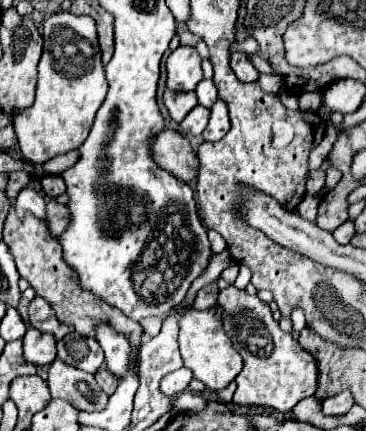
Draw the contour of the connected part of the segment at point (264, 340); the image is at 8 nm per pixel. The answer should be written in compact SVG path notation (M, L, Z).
M228 286L220 290L218 306L224 308L224 328L230 334L234 348L244 358L244 368L236 376L238 390L232 398L236 406L264 406L278 412L292 410L302 398L314 396L318 382L318 362L304 350L292 334L286 334L272 318L270 306L258 296Z

